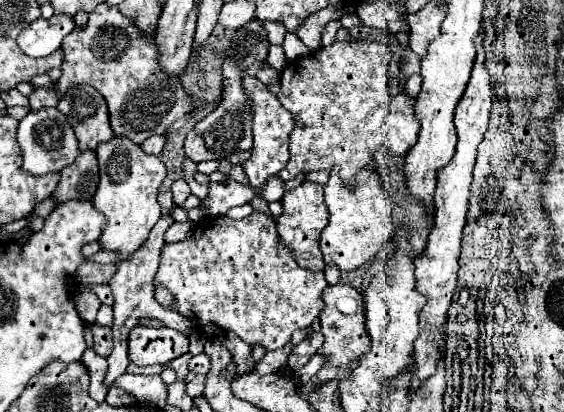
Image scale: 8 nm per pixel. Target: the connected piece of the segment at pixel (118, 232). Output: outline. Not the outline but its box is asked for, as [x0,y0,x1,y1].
[92,138,166,262]

